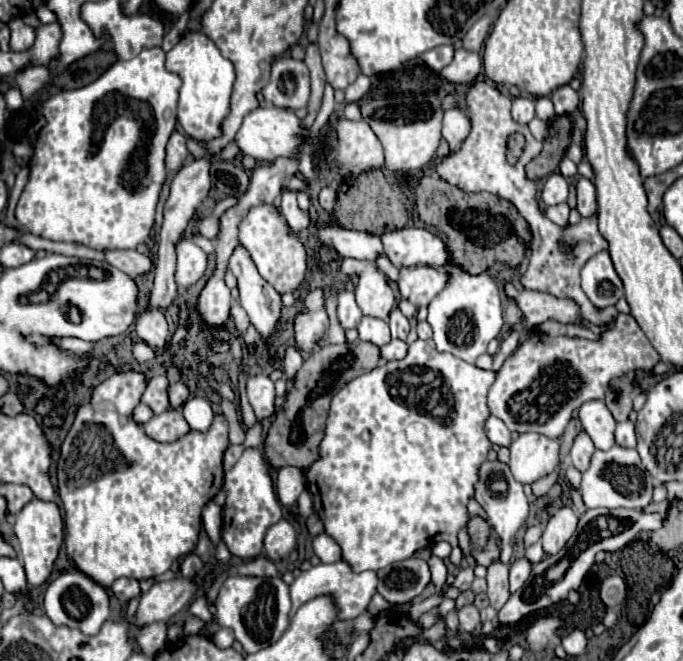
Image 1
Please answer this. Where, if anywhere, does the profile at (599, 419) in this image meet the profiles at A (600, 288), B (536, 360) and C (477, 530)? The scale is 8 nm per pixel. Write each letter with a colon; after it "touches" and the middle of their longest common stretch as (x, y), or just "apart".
A: apart
B: touches (587, 401)
C: apart

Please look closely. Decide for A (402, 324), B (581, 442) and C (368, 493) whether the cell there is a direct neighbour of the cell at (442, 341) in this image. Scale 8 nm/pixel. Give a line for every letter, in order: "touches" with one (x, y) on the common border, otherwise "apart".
A: apart
B: apart
C: touches (450, 353)

